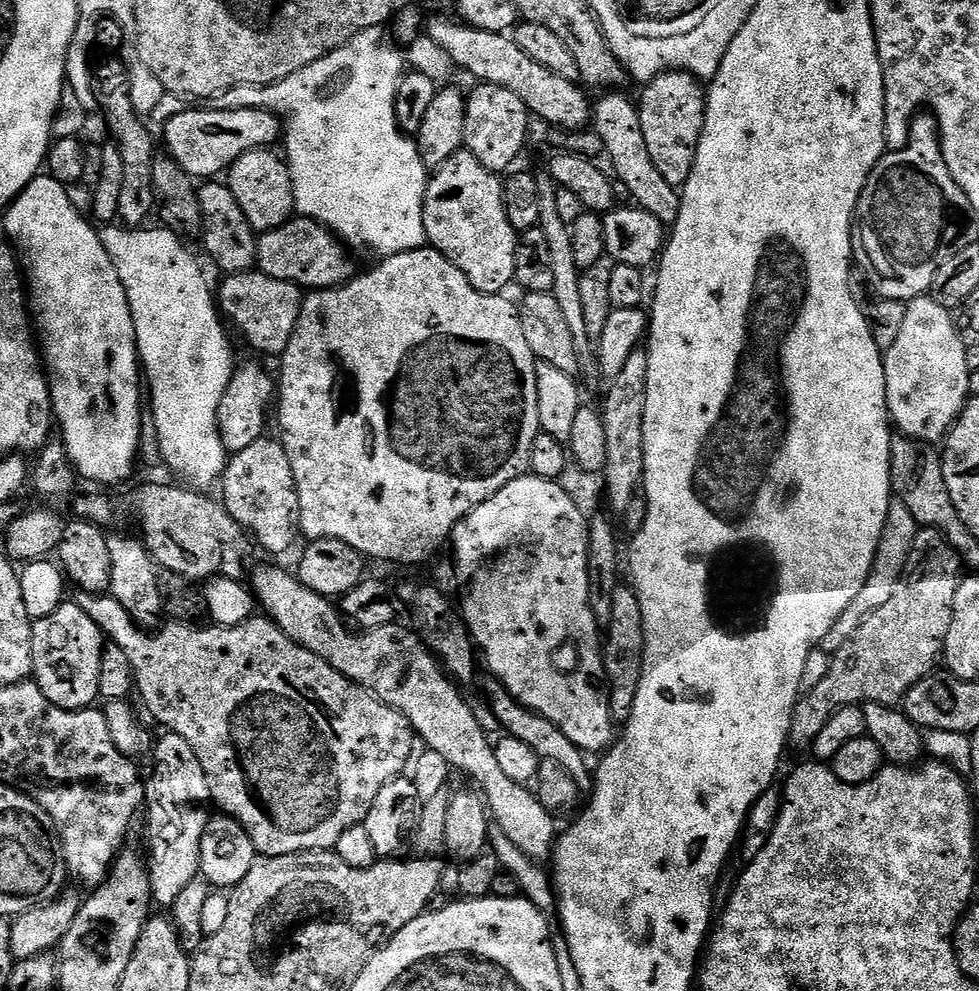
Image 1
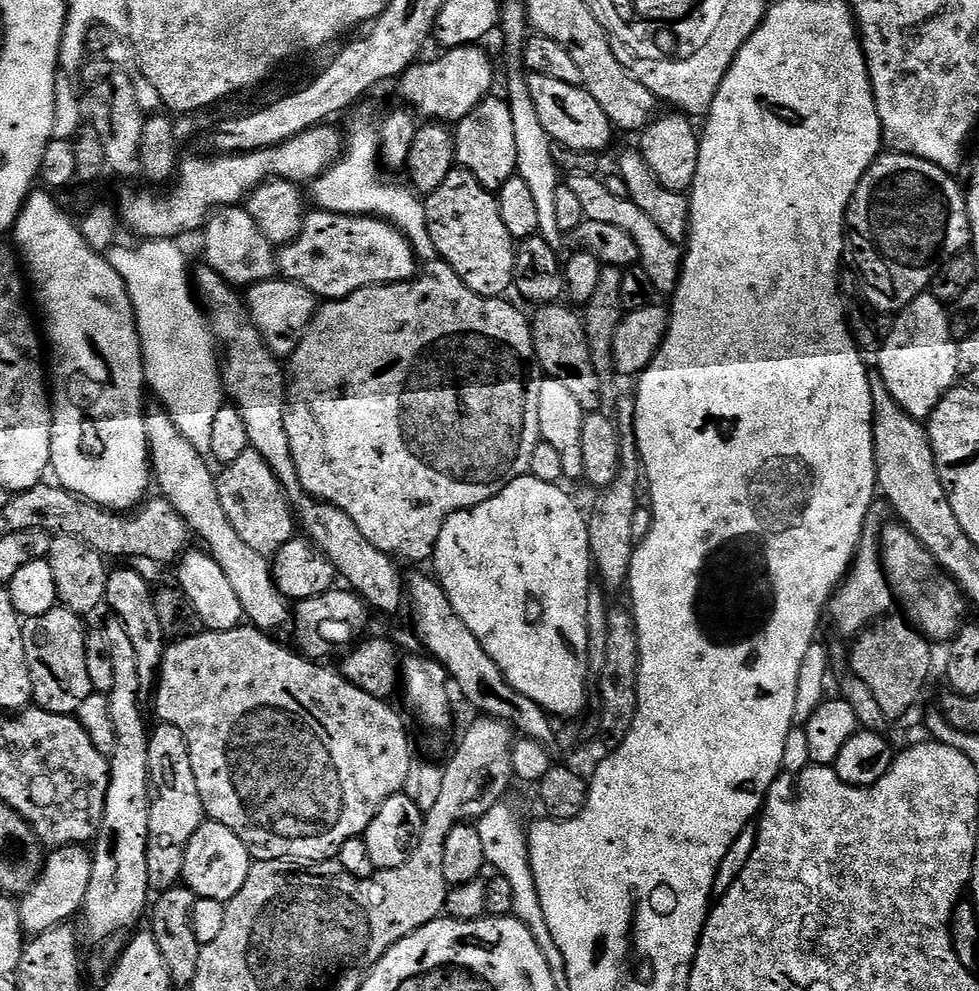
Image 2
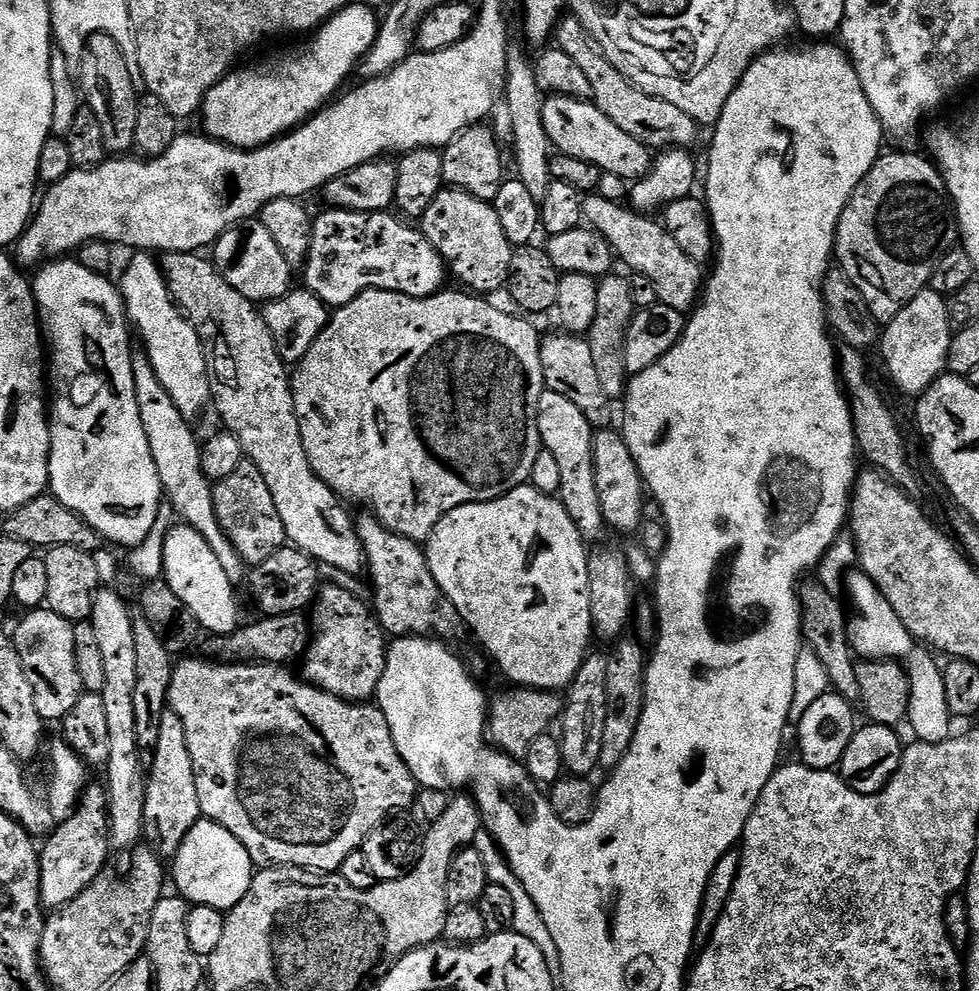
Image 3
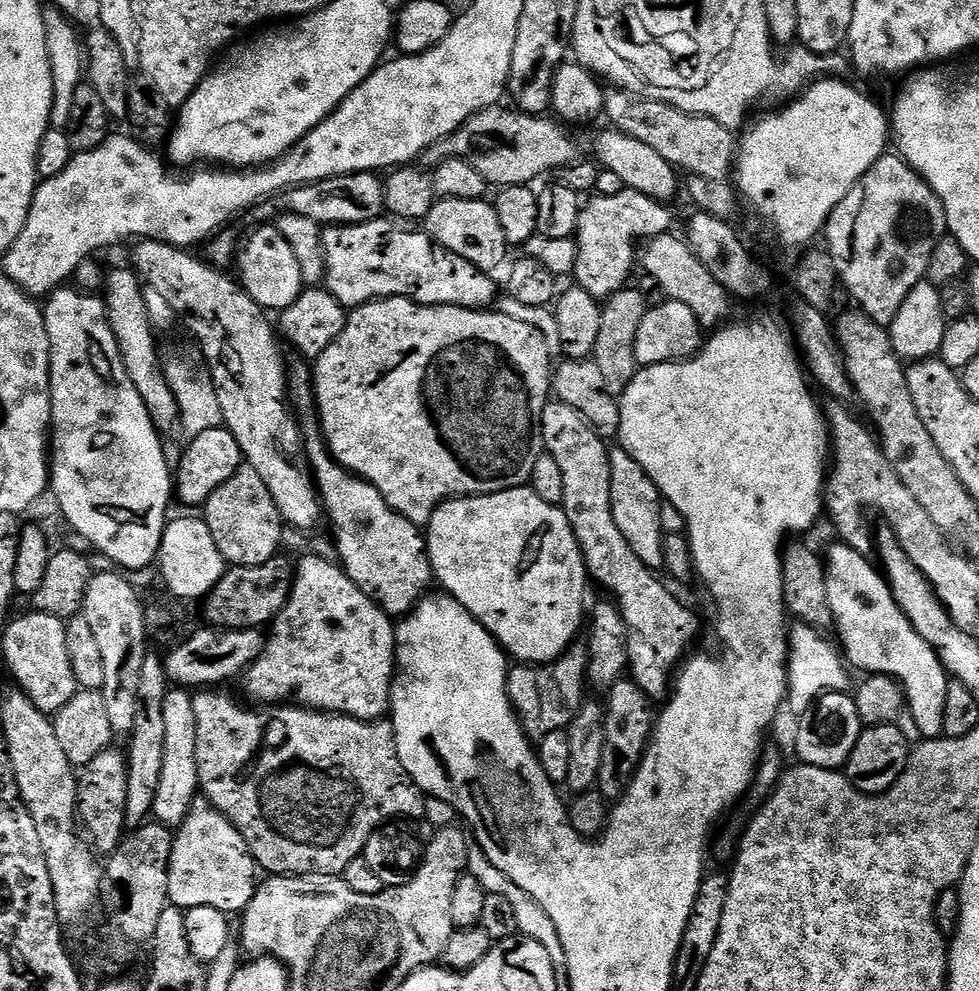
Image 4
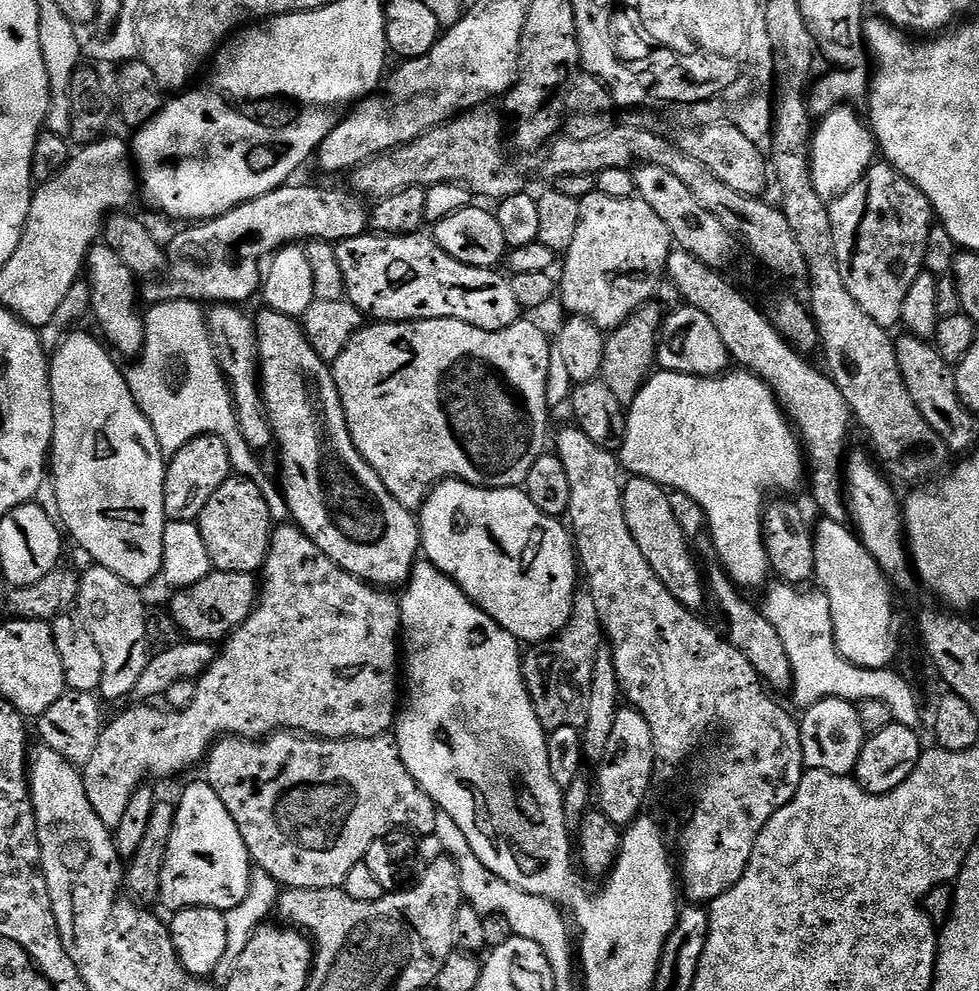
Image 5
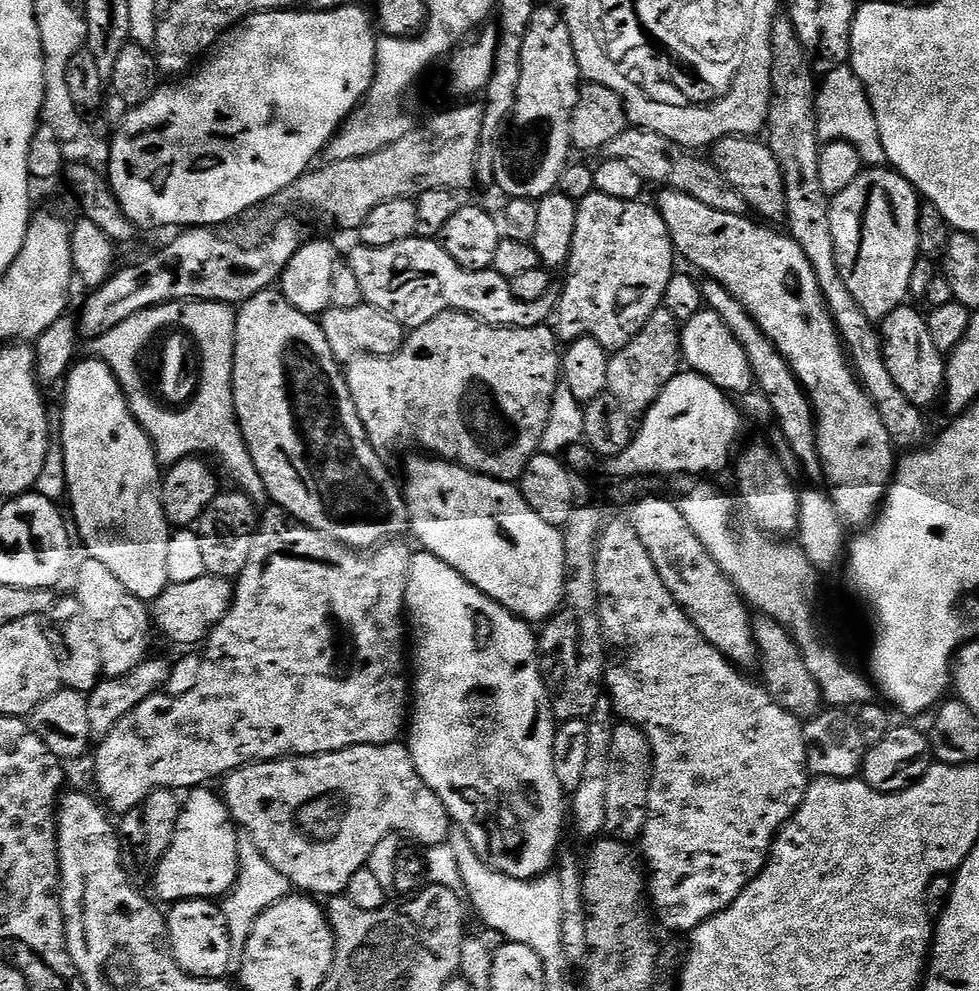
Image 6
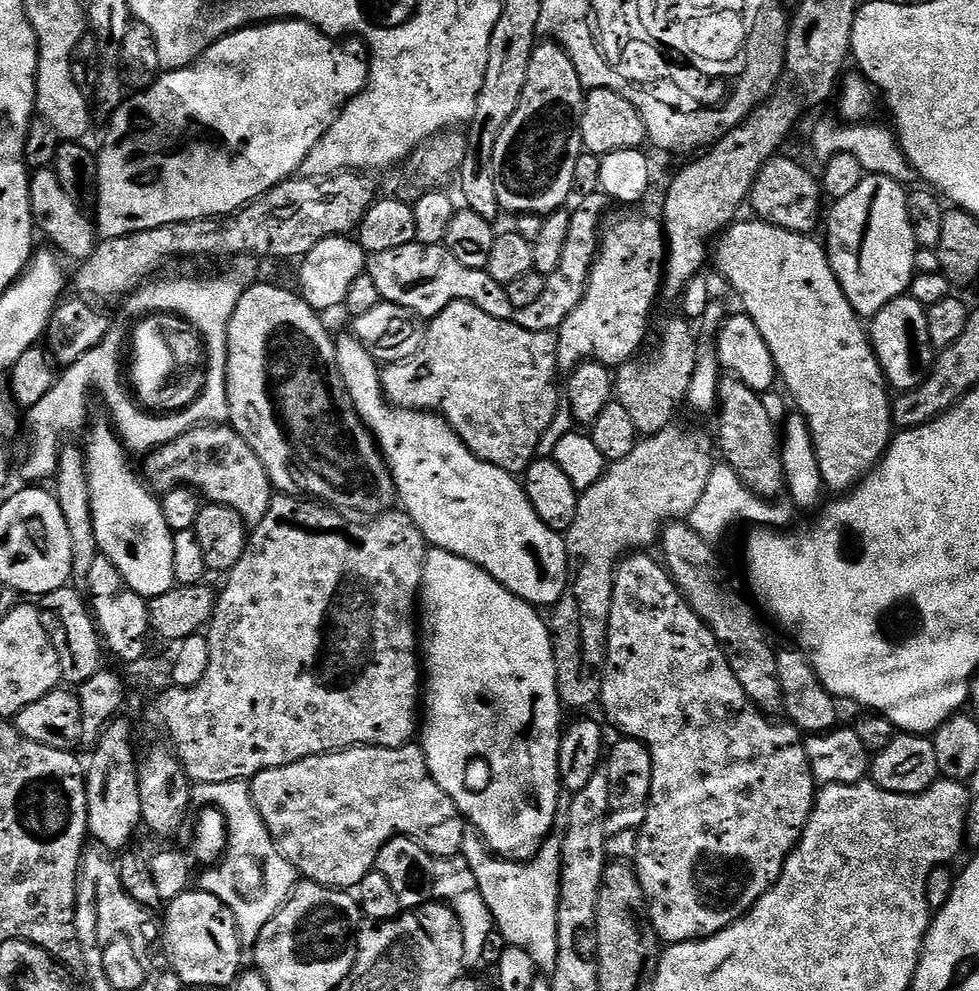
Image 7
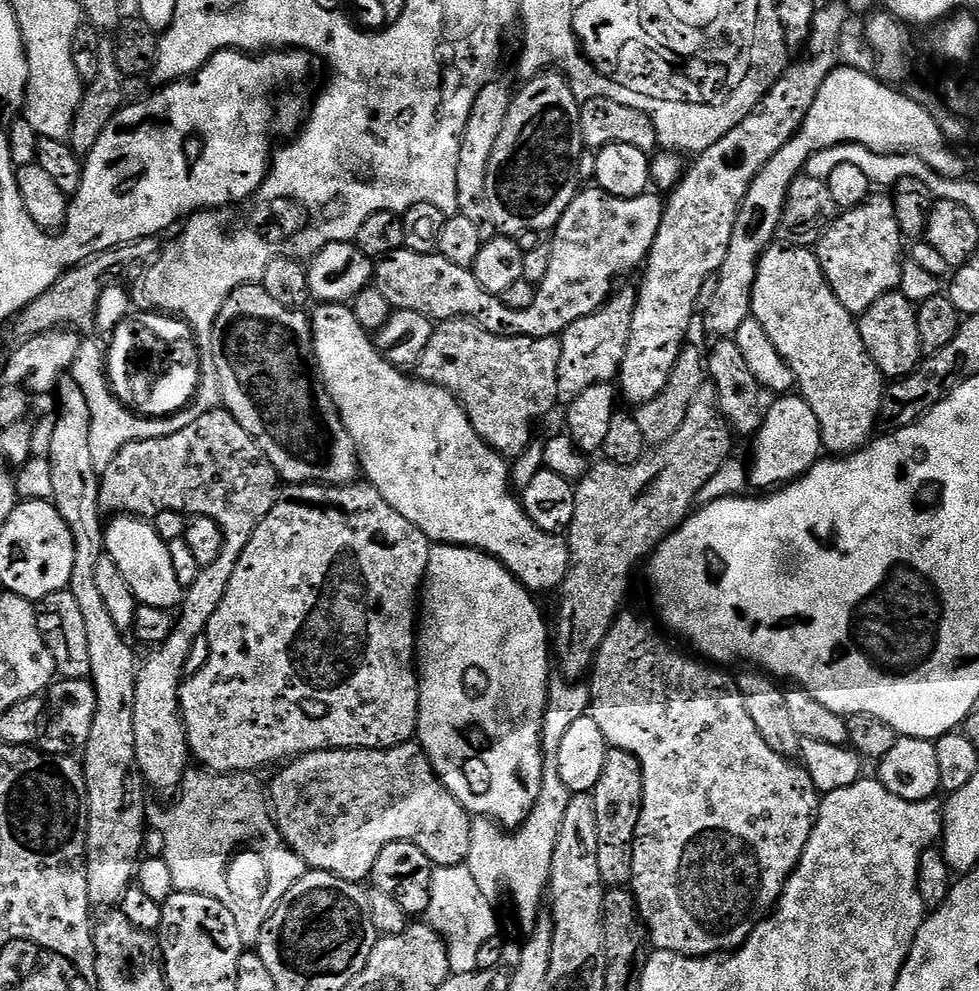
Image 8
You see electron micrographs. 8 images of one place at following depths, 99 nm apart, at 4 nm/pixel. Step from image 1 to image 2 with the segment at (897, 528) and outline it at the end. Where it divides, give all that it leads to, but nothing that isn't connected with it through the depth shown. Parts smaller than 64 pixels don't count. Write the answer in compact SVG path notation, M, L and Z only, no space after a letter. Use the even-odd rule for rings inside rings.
M887 501L872 502L863 522L863 533L860 535L859 546L856 548L849 573L826 605L827 619L832 619L837 632L849 640L858 636L874 621L887 615L892 610L890 609L892 604L894 606L892 590L885 578L883 564L880 561L880 538L891 514Z

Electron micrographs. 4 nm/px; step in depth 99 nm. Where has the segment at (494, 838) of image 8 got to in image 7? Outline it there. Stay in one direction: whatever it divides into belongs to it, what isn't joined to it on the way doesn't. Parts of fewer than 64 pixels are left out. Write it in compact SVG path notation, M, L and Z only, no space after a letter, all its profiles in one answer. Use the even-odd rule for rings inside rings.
M468 826L465 827L463 832L463 846L461 848L461 856L465 858L468 865L474 876L476 876L476 882L482 892L482 897L484 902L486 902L495 922L495 929L505 940L505 943L509 947L522 949L522 951L531 954L531 960L534 961L537 971L540 971L544 974L550 974L556 969L557 964L557 908L558 902L560 901L560 870L561 862L558 858L552 858L549 860L548 857L543 856L543 854L538 854L534 856L531 860L528 861L519 861L519 860L505 860L504 857L499 857L495 853L491 852L491 849L484 843L481 839L479 832L476 828Z

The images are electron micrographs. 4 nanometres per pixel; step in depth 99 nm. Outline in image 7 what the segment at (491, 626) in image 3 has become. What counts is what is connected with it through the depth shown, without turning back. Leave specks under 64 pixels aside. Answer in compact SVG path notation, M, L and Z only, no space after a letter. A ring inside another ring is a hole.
M345 334L336 340L336 368L340 372L340 384L346 393L347 399L350 401L351 411L360 417L360 423L372 434L380 452L382 459L389 472L392 473L392 481L396 483L396 494L399 503L402 505L403 511L408 513L418 526L418 530L424 535L425 541L433 548L441 548L455 556L466 558L470 562L474 562L482 570L486 570L486 574L490 574L490 578L497 580L502 586L506 586L506 590L510 590L510 594L514 594L518 598L522 598L533 606L541 606L540 604L548 604L547 606L555 606L562 598L562 594L568 585L568 551L564 545L564 536L561 533L550 530L550 526L546 526L546 522L542 522L538 518L538 514L534 510L534 506L529 502L528 496L524 493L524 485L513 473L506 470L498 470L498 466L494 466L490 462L482 462L471 452L462 442L459 436L451 426L444 421L443 416L434 412L416 412L413 408L394 408L389 404L384 396L384 388L380 384L380 375L377 361L372 359L369 352L357 342L355 336Z

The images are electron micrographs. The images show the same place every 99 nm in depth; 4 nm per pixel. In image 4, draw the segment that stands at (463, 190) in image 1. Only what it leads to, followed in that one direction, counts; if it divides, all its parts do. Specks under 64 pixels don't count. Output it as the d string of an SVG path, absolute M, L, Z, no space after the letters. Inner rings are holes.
M437 199L428 217L422 221L422 228L444 251L458 254L458 258L466 258L466 262L489 274L495 273L495 268L510 252L510 245L502 234L502 226L498 223L495 207L487 199Z

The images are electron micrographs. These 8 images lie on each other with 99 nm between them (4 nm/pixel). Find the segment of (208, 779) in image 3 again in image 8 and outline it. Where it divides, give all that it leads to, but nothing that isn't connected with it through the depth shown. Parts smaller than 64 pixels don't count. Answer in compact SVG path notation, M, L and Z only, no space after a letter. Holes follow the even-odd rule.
M419 742L393 748L337 748L308 752L285 763L280 770L272 780L272 792L270 788L274 819L289 848L304 859L309 869L364 882L371 877L374 862L378 862L382 850L394 842L410 842L418 846L437 868L458 867L468 859L473 817L440 781Z

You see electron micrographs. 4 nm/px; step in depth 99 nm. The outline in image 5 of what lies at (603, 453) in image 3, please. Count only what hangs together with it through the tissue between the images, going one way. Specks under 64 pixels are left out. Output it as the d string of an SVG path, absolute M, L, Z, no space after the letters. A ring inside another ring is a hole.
M632 476L623 485L624 489L624 513L626 514L626 526L630 526L630 534L634 534L634 542L638 542L638 550L650 562L650 570L662 578L666 590L682 602L682 606L693 610L703 609L706 604L706 585L704 574L697 557L694 555L693 545L688 545L688 536L672 509L673 497L660 485L645 476Z

